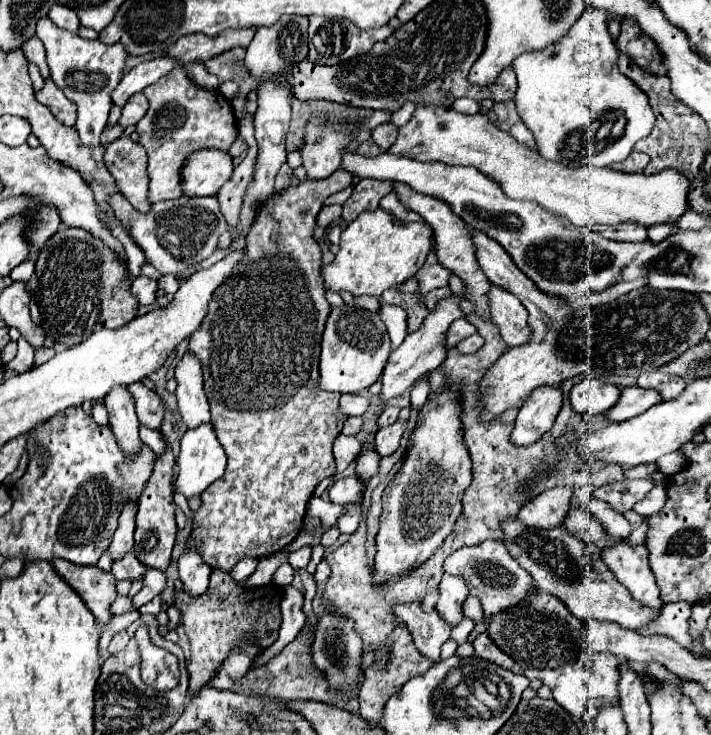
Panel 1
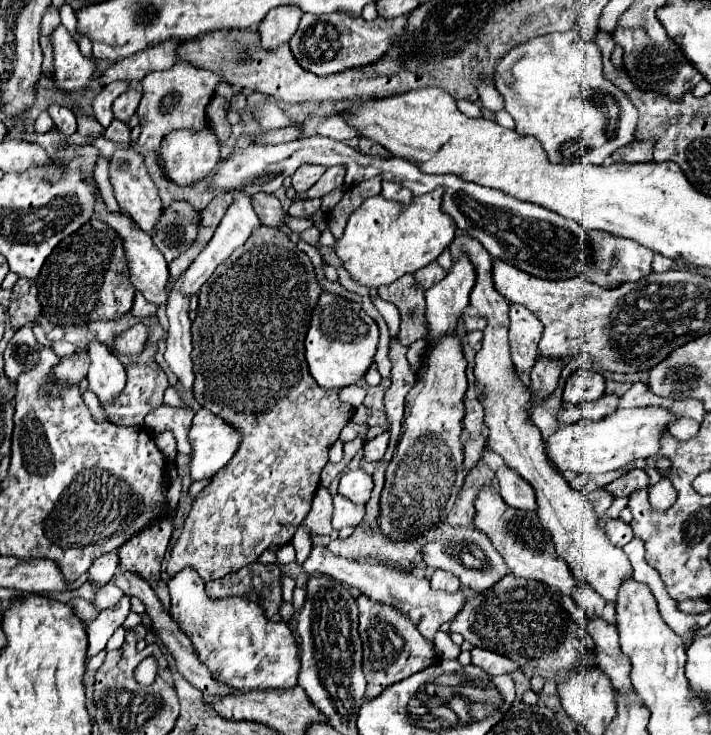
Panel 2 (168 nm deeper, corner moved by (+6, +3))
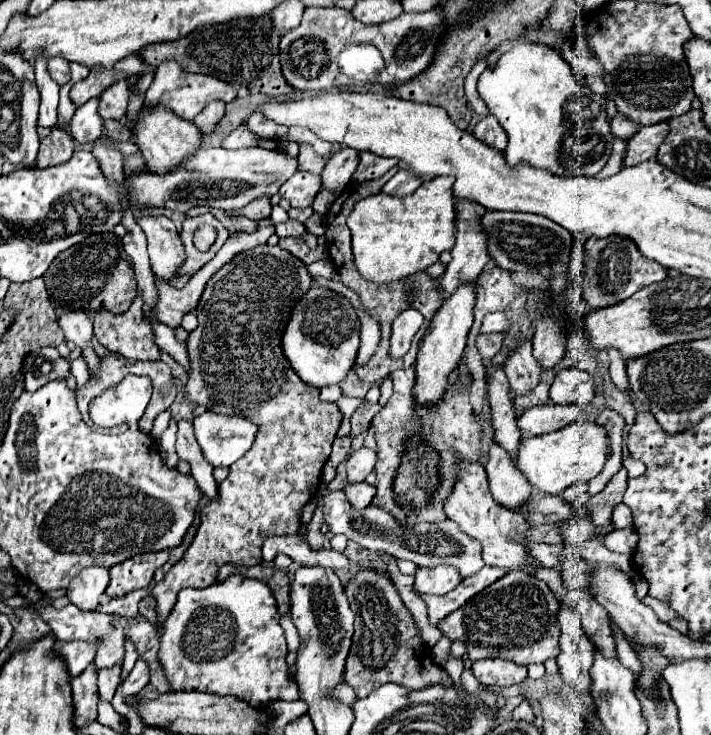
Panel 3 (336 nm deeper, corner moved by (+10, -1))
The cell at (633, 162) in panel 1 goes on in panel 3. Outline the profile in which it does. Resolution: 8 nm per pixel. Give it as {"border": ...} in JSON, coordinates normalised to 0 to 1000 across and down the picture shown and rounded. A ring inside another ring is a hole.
{"border":[[[937,165],[923,167],[920,173],[903,173],[889,189],[880,195],[880,211],[878,211],[878,224],[897,224],[914,216],[923,216],[923,205],[937,189],[942,173]]]}

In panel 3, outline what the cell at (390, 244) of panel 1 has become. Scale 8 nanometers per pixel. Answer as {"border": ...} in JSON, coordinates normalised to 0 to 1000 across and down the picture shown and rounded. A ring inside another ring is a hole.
{"border":[[[610,241],[596,246],[579,265],[554,268],[529,263],[506,271],[492,295],[498,355],[512,380],[526,385],[549,385],[585,369],[602,366],[616,355],[622,341],[639,336],[639,244]]]}

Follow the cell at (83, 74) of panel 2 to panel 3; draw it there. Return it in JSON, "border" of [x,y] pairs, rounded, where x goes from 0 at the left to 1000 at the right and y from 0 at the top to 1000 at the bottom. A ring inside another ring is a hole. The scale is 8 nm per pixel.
{"border":[[[73,78],[68,83],[68,99],[70,105],[82,113],[82,116],[90,116],[98,110],[98,94],[96,94],[96,83],[87,80],[87,78]]]}

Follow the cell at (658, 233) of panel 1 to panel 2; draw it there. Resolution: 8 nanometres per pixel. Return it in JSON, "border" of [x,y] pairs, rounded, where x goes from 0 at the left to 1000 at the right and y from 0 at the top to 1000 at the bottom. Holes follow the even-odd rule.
{"border":[[[920,344],[917,356],[917,369],[921,371],[931,371],[948,365],[948,358],[944,352],[931,348],[930,346]]]}

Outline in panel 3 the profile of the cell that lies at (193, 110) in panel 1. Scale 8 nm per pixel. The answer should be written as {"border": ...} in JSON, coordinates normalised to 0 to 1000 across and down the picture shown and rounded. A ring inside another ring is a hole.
{"border":[[[233,83],[225,86],[219,94],[219,105],[211,116],[211,121],[205,124],[205,143],[222,143],[231,140],[236,143],[250,159],[270,165],[295,137],[301,135],[332,135],[332,118],[309,110],[309,107],[298,107],[293,102],[273,102],[273,99],[262,99],[250,91],[250,86],[245,83]]]}

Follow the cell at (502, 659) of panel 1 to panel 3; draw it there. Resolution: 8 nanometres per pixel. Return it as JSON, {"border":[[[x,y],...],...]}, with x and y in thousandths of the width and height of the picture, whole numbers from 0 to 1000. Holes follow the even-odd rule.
{"border":[[[675,897],[664,905],[667,921],[684,935],[717,935],[740,924],[740,907],[709,897]]]}

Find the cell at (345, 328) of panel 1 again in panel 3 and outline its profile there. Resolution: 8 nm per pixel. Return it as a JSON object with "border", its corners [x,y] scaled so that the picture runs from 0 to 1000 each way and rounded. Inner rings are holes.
{"border":[[[436,390],[430,401],[414,415],[408,434],[397,453],[397,478],[416,510],[442,527],[478,521],[506,472],[506,434],[487,404],[467,393]]]}

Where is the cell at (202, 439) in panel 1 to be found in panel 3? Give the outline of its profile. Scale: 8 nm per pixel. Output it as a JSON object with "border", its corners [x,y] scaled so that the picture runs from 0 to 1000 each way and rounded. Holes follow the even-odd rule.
{"border":[[[290,559],[273,570],[273,586],[287,622],[301,635],[323,635],[354,608],[363,581],[338,565]]]}

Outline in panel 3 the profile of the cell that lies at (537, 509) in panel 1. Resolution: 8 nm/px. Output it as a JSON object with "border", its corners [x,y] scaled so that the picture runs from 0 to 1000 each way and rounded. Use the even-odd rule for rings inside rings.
{"border":[[[692,603],[686,614],[686,630],[681,633],[689,654],[689,668],[700,684],[714,693],[729,693],[745,673],[748,663],[740,649],[723,638],[714,614],[700,603]]]}

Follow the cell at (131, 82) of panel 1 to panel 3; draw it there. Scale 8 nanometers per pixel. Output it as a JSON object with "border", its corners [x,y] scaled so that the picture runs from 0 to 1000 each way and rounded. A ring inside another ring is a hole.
{"border":[[[127,135],[115,146],[107,148],[101,167],[98,167],[98,181],[101,189],[110,195],[129,195],[138,189],[138,181],[143,181],[143,159],[138,159],[138,135]]]}

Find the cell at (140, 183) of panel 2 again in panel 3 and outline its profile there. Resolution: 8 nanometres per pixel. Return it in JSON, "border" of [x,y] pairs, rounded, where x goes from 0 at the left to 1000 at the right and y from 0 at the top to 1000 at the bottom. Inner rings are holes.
{"border":[[[194,293],[191,301],[208,322],[208,344],[217,374],[231,385],[239,385],[250,377],[250,366],[262,355],[259,333],[245,303],[233,295],[217,293]]]}

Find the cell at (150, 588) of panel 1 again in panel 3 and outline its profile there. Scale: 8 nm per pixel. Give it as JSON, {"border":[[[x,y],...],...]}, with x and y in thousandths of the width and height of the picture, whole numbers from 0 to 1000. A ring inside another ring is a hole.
{"border":[[[115,872],[84,875],[76,883],[76,891],[82,891],[93,902],[96,918],[107,921],[132,899],[132,880],[127,880],[127,875],[115,875]]]}

